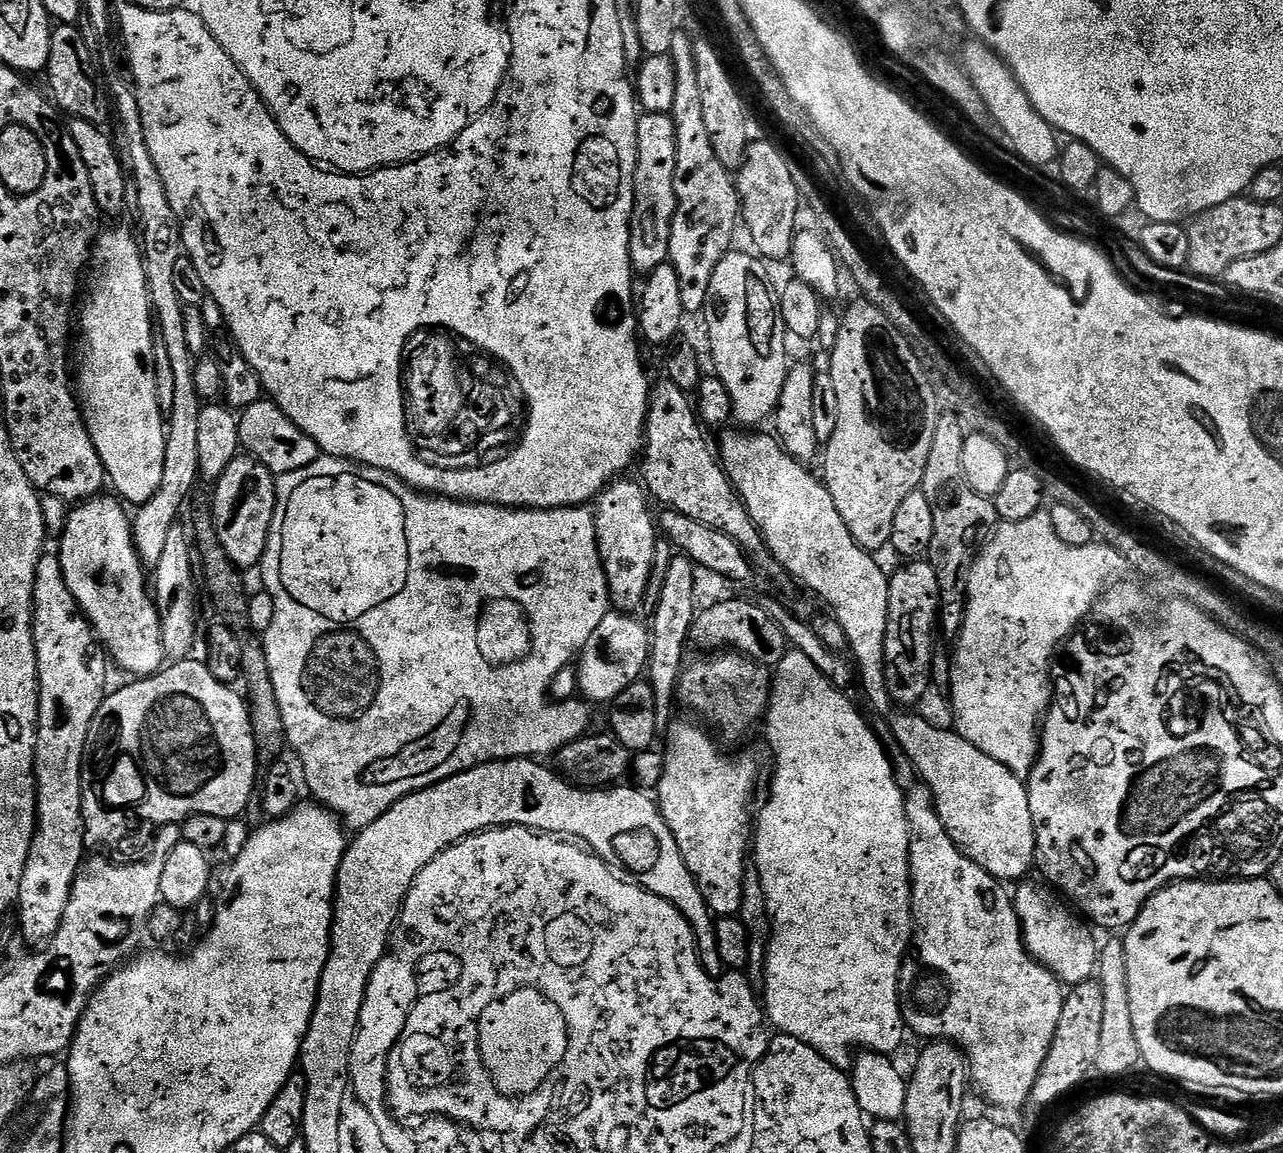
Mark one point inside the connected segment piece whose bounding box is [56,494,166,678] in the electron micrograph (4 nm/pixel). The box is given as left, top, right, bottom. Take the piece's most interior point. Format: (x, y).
(102, 569)

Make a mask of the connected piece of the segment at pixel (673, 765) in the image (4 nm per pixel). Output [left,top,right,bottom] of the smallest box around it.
[658,723,756,917]

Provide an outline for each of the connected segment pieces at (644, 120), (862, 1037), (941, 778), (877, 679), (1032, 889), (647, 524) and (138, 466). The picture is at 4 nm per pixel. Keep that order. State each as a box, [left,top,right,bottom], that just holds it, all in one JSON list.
[[630,112,678,274],[754,650,913,1070],[890,714,1036,881],[718,432,894,714],[1013,881,1098,985],[592,478,658,614],[74,228,168,506]]

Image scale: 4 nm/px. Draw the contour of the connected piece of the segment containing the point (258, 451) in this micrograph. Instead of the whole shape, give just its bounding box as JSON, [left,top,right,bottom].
[238,398,322,478]

